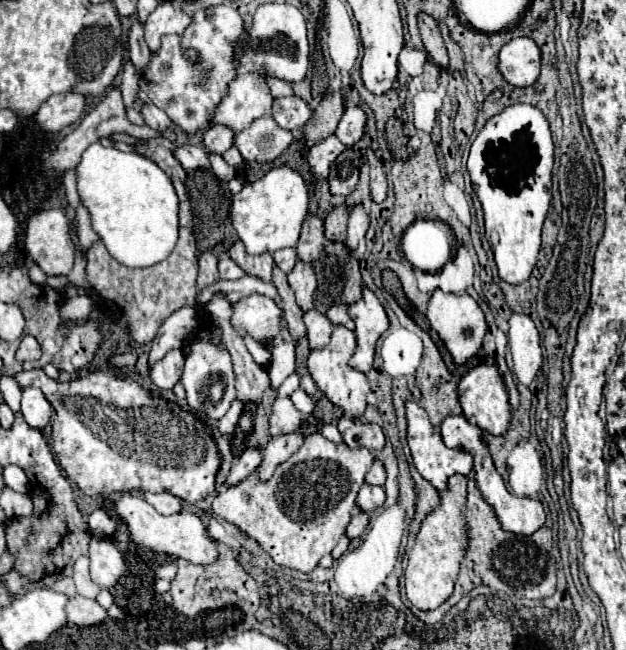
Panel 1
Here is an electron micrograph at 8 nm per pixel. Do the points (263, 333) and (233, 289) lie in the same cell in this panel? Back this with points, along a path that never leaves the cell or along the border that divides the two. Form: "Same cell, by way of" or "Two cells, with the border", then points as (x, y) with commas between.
Two cells, with the border (233, 303), (246, 298), (246, 296), (258, 293), (266, 295), (280, 305)

